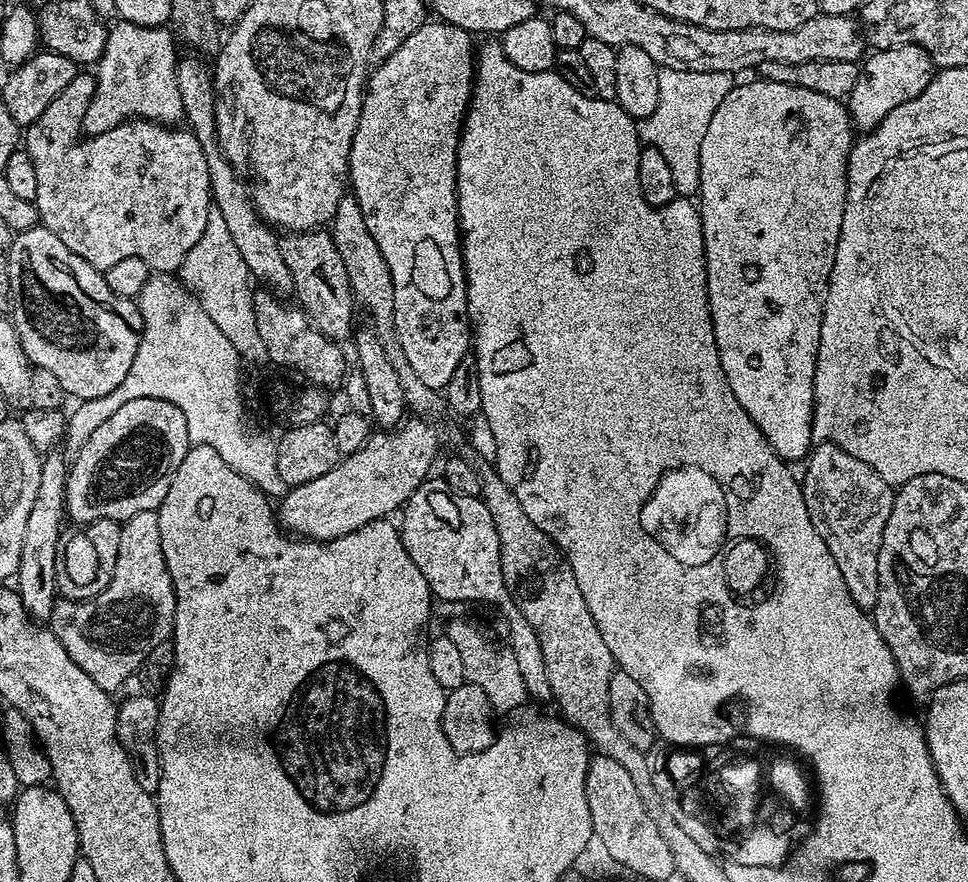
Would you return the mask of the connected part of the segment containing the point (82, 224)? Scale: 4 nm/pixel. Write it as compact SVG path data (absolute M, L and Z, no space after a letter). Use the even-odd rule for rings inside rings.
M88 70L77 71L74 82L70 82L70 86L66 86L66 90L62 90L62 94L58 94L58 98L54 98L54 102L50 102L50 106L46 106L42 118L38 118L32 124L27 125L26 131L23 133L23 151L28 153L30 162L34 162L34 170L38 173L38 194L34 203L40 215L39 223L43 227L49 228L54 234L58 234L58 238L62 238L66 250L74 250L74 254L78 254L78 258L90 262L90 266L95 268L103 270L115 266L118 262L122 262L122 258L142 258L142 262L146 262L153 273L179 273L186 254L190 254L190 250L194 250L194 245L198 243L198 238L202 238L202 230L206 230L208 211L214 207L210 170L206 166L206 154L202 150L196 135L187 127L158 124L151 120L139 118L125 119L124 123L119 124L114 130L106 130L106 134L81 138L86 106L90 106L95 92L95 75Z

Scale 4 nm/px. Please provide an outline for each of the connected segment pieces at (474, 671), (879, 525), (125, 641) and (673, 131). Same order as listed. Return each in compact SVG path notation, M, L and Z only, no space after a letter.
M452 620L444 634L461 651L462 663L465 664L466 681L480 686L486 693L493 709L499 713L510 714L525 705L529 699L526 686L523 685L522 673L515 661L511 647L492 640L476 623L468 620Z
M817 443L807 457L807 464L808 469L804 476L802 472L802 487L810 522L814 522L814 530L822 534L822 542L830 546L830 554L834 554L834 562L838 562L838 570L842 570L846 590L850 590L850 598L854 598L858 607L870 610L878 602L878 550L882 534L886 530L886 518L890 518L893 485L886 483L874 470L870 470L866 462L846 454L846 450L842 450L837 444Z
M155 511L134 514L134 518L120 524L118 562L106 590L89 600L57 599L52 607L50 627L58 642L62 642L66 654L70 654L70 658L74 658L74 662L82 666L82 670L102 686L102 690L112 694L147 662L148 655L159 644L169 643L175 617L176 591L162 554L162 530L158 530L158 511Z
M661 68L658 74L658 106L654 114L639 121L641 141L647 147L657 148L670 166L677 193L684 198L692 198L700 190L700 155L702 138L710 127L714 110L722 106L722 98L730 94L734 87L731 72L691 72L690 70L670 70Z

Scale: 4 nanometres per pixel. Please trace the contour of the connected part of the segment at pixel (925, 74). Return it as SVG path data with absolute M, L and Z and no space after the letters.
M917 44L882 48L871 54L872 57L869 55L863 61L858 82L854 82L854 90L848 95L846 101L853 125L859 131L861 128L861 133L864 134L877 128L882 122L882 118L886 118L886 114L890 114L890 110L902 106L902 102L910 102L910 98L918 98L918 94L922 94L922 90L926 90L926 86L930 86L934 75L932 55L926 50L922 50L922 46Z

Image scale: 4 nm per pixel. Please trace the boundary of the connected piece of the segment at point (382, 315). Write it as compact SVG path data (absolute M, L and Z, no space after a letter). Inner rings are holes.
M345 194L340 199L338 210L332 215L330 221L330 231L334 238L334 246L338 246L338 254L342 254L346 274L350 274L353 296L362 305L363 311L365 308L372 315L371 323L377 333L391 333L394 318L394 282L390 278L386 258L382 258L382 250L378 250L378 242L374 242L373 235L367 229L366 218L355 196Z

